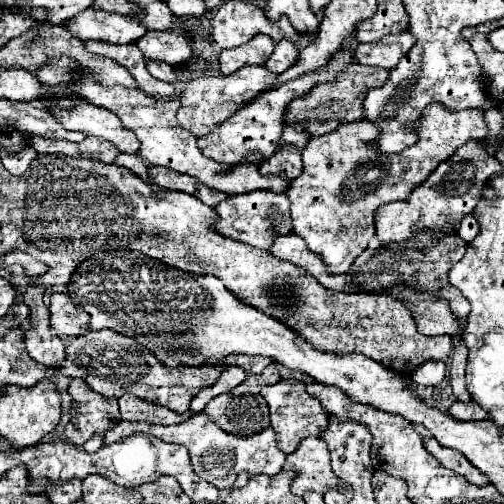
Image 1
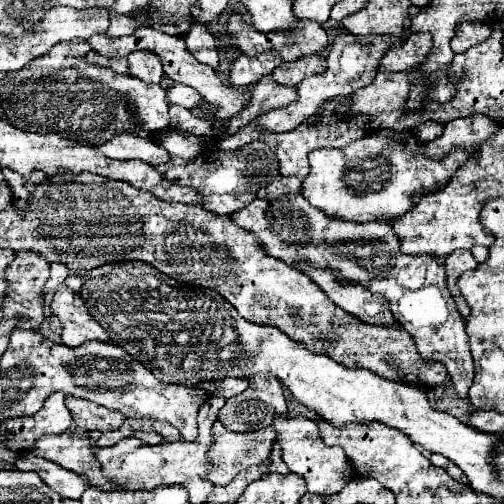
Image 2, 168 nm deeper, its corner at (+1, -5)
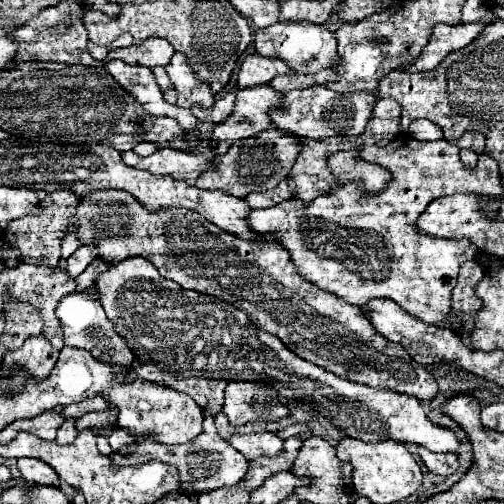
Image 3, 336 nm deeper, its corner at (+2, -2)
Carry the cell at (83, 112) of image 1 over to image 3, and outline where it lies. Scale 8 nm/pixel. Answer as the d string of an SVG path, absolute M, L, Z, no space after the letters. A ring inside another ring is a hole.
M161 148L149 158L137 156L133 150L123 152L123 162L131 168L147 170L157 176L185 176L185 174L203 174L211 172L215 168L213 160L207 160L201 154L191 154L185 150L173 150L173 148Z

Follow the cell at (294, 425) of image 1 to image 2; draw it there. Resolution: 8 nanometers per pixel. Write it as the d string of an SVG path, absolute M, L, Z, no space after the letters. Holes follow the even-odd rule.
M276 415L272 421L272 427L276 431L276 445L282 451L282 461L288 465L288 469L292 473L298 473L300 477L306 479L306 489L310 493L322 493L322 495L332 495L340 489L344 489L344 485L354 477L354 469L350 467L350 463L346 463L346 455L344 451L340 451L340 447L328 447L320 435L318 435L318 427L312 419L308 417L288 417L288 415Z

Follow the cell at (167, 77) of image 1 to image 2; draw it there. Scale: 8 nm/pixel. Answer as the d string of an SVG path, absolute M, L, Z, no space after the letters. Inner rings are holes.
M172 83L172 87L166 89L166 95L168 95L170 103L182 105L186 109L196 109L196 107L204 105L204 99L192 87L182 85L182 83Z

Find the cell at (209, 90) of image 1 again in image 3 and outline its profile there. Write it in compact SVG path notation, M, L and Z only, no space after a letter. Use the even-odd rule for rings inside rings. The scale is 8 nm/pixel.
M311 86L283 94L283 108L271 112L271 118L279 130L295 134L299 138L323 140L331 136L359 136L367 128L371 108L375 108L377 96L373 92L351 92L339 94L325 86Z

